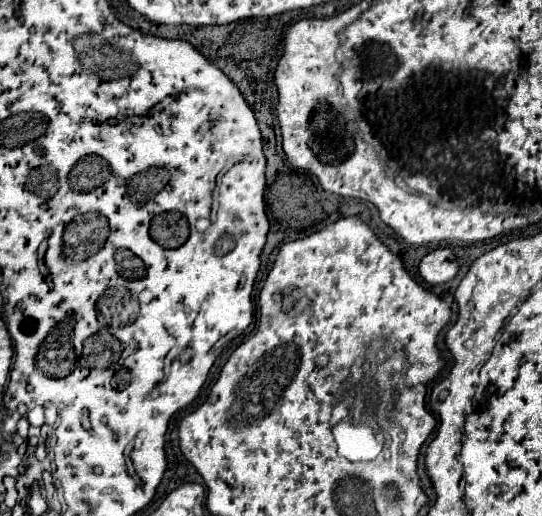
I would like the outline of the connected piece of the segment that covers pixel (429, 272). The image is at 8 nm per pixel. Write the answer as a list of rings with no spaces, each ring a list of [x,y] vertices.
[[[438,248],[422,258],[420,276],[428,284],[444,284],[450,282],[458,274],[460,266],[452,248]]]

